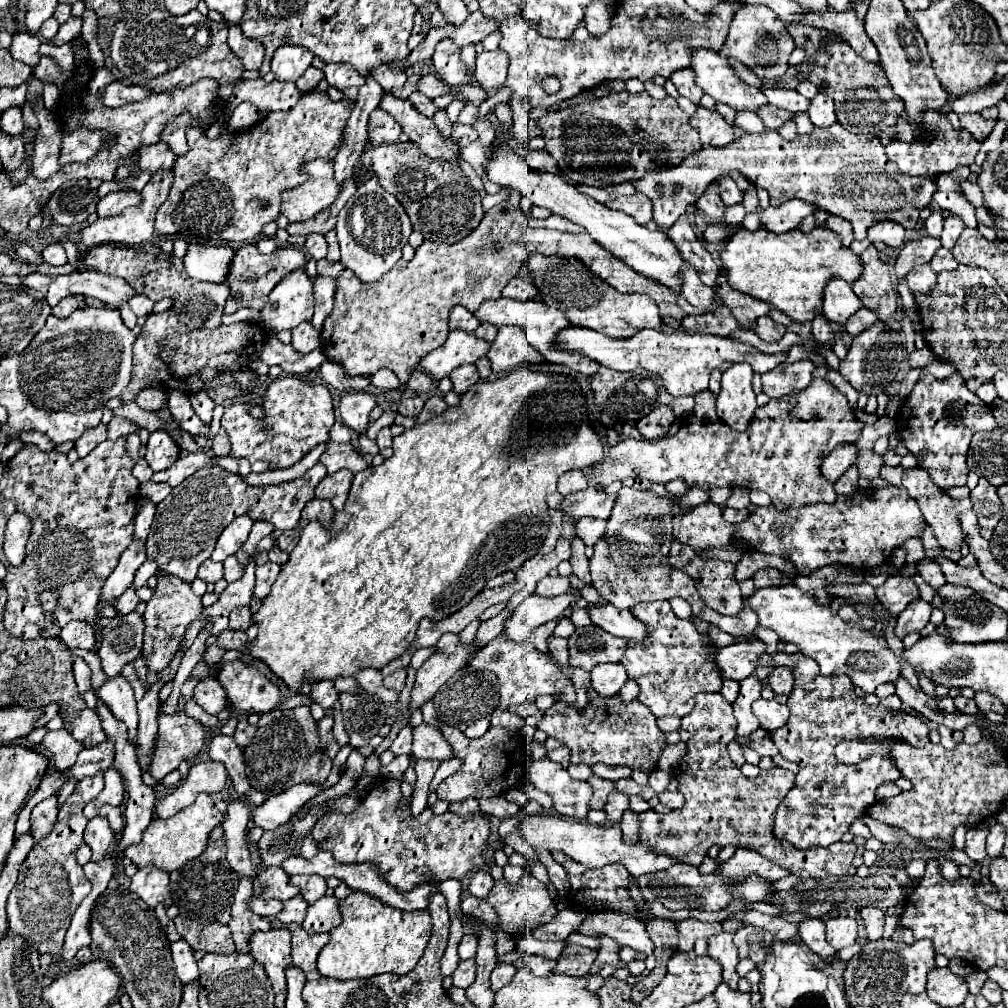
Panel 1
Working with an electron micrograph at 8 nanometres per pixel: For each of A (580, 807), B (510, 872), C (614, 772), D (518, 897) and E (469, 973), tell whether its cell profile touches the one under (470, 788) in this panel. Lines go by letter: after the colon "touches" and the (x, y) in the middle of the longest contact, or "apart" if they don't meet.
A: touches (528, 771)
B: apart
C: apart
D: apart
E: apart

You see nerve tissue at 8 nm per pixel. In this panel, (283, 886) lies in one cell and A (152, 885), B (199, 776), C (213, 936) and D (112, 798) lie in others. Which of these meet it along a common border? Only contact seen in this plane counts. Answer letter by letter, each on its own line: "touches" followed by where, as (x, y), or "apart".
A: apart
B: apart
C: apart
D: apart

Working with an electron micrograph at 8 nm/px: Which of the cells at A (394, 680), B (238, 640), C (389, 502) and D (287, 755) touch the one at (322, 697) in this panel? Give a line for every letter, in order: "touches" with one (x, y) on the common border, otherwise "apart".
A: apart
B: apart
C: touches (322, 680)
D: apart

